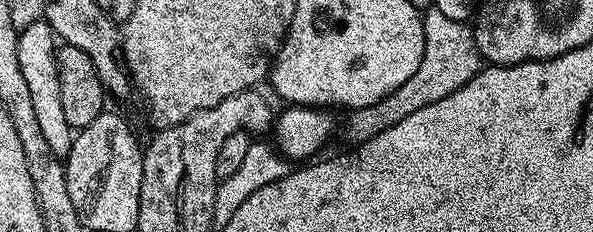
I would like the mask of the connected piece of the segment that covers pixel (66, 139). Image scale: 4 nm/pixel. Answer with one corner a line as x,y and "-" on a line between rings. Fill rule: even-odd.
36,21
20,30
17,57
20,60
21,71
24,72
25,83
29,86
29,95
32,96
37,124
48,141
49,149
55,157
63,159
72,149
74,132
66,122
65,111
62,110
60,73
56,63
57,39
46,21

